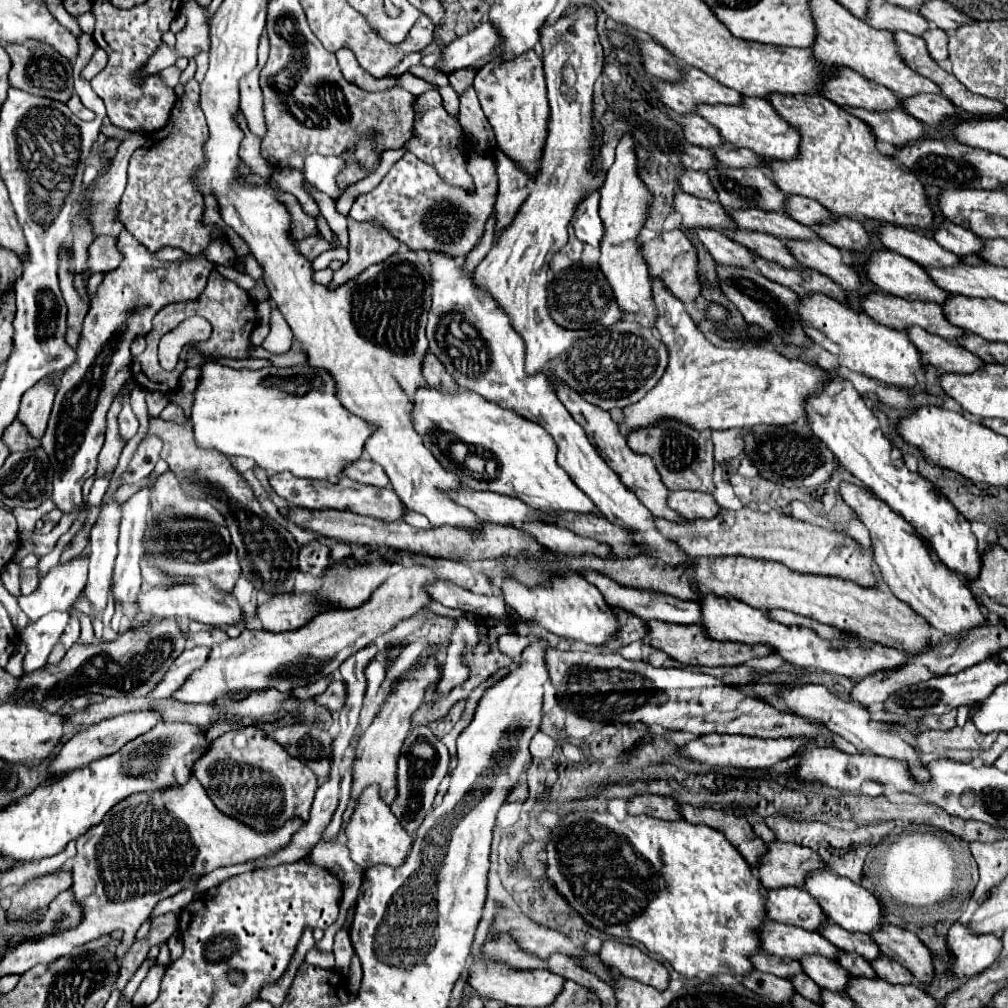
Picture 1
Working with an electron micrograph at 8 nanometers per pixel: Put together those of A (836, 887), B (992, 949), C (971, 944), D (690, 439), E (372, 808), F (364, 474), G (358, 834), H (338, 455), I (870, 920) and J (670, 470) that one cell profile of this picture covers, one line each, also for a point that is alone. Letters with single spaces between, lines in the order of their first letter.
A I
B C
D J
E G
F
H

